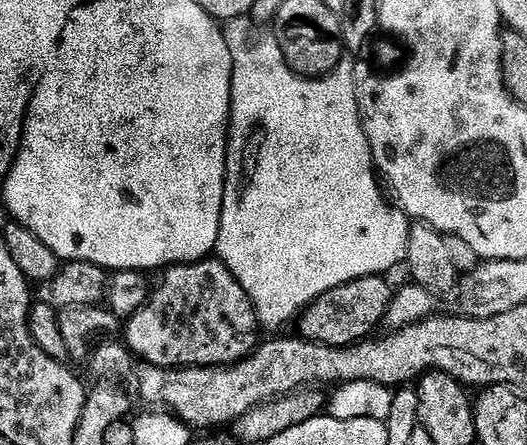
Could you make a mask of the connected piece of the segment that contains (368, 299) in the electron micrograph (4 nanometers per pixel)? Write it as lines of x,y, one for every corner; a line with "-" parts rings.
384,275
363,277
357,281
346,283
342,287
334,287
326,291
314,303
305,307
298,318
299,336
306,341
319,345
355,345
358,341
371,338
376,328
384,325
384,316
394,296
393,286
388,286
389,278

